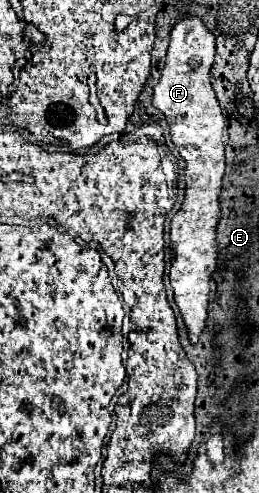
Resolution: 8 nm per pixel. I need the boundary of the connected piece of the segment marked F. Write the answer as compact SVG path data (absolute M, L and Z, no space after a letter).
M186 17L180 23L174 25L170 33L170 45L166 53L166 63L162 69L160 81L154 85L152 103L166 115L166 121L170 125L172 143L180 151L180 155L186 159L186 195L180 211L174 215L170 223L170 247L172 247L172 265L170 265L170 283L174 289L174 299L180 307L180 313L184 317L184 323L190 333L190 341L196 343L198 335L204 329L206 313L208 313L208 297L210 297L210 277L216 271L216 259L218 259L218 241L216 241L216 225L220 221L220 193L222 193L222 179L224 179L224 143L222 143L222 131L224 131L224 115L218 105L216 93L210 85L210 67L214 63L216 55L216 39L200 21L200 17Z

